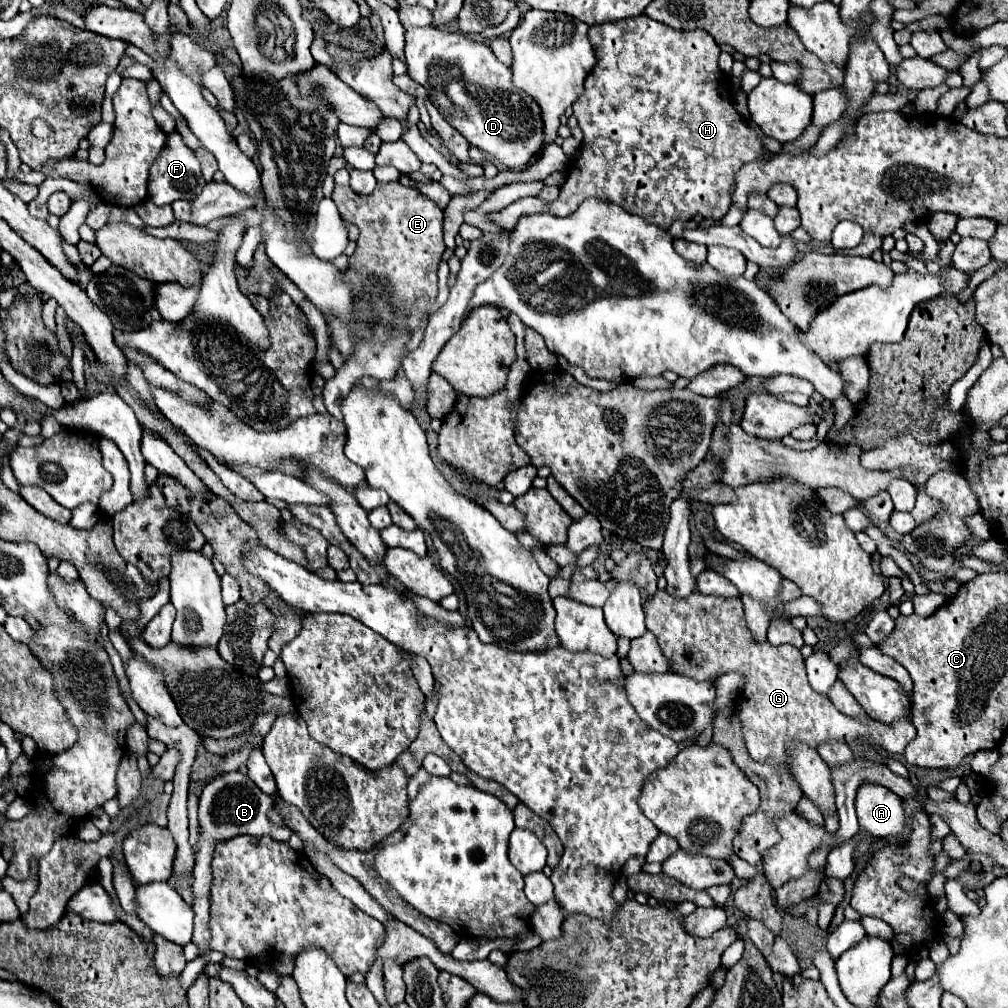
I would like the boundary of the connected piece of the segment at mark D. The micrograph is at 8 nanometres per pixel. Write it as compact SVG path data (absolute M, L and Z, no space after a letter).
M410 28L406 30L408 48L408 76L428 90L428 98L436 104L438 112L454 126L472 146L478 146L486 154L500 160L508 170L520 170L528 164L528 160L542 148L542 118L540 106L532 96L522 92L512 82L512 70L490 52L490 48L482 42L470 40L460 32L442 32L436 28Z

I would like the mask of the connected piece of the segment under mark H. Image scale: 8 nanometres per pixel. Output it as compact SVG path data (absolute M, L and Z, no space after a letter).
M646 14L590 26L588 38L598 62L584 82L586 92L572 106L584 140L574 170L560 186L558 200L548 204L540 198L520 198L488 218L504 230L512 230L524 214L550 212L554 216L568 216L582 200L594 196L618 204L626 212L642 216L664 230L674 220L692 220L694 216L720 220L730 210L736 172L748 160L770 156L770 152L732 104L732 90L718 66L720 48L714 38L704 30L674 30Z

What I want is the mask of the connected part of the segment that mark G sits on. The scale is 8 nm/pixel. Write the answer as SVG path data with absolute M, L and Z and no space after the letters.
M658 590L652 600L644 602L644 616L646 628L656 636L672 672L710 682L724 672L740 672L744 676L744 696L740 698L738 714L740 724L744 724L748 754L756 762L776 764L778 768L786 768L786 772L790 772L788 750L796 742L804 742L810 748L818 748L824 742L870 742L890 754L902 754L916 736L916 728L908 718L882 724L868 716L864 720L852 720L836 710L828 696L820 696L808 684L804 658L796 646L772 646L768 640L754 640L750 628L746 626L740 598L694 592L684 600L676 600L676 596L668 596L666 590Z

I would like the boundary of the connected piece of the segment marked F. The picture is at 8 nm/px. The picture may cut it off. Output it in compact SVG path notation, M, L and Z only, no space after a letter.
M178 132L168 134L168 144L162 148L160 156L156 158L156 164L150 168L150 178L148 178L148 196L156 206L172 204L174 200L194 200L202 188L204 188L204 178L200 172L200 162L194 156L194 152L182 142L182 136Z

